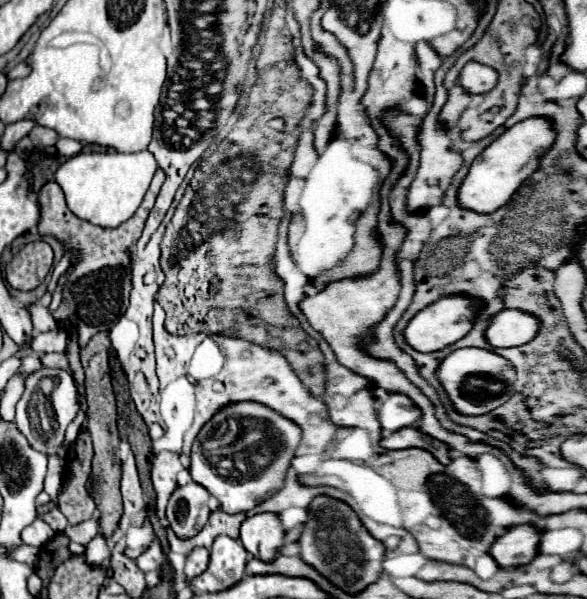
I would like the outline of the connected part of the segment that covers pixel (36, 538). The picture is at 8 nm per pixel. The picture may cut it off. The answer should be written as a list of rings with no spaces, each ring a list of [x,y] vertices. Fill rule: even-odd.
[[[34,521],[32,525],[28,525],[28,527],[24,529],[22,541],[24,541],[26,545],[40,547],[40,545],[44,545],[46,541],[50,541],[50,539],[54,537],[54,533],[56,533],[56,531],[54,531],[48,523],[44,523],[44,521]]]

